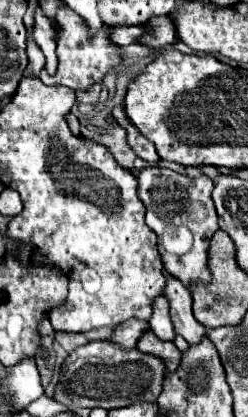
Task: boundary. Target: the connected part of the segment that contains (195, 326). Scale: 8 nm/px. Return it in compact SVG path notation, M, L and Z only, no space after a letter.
M167 276L165 292L163 296L169 300L171 308L171 322L175 326L175 332L183 336L189 344L199 342L205 336L205 326L201 326L191 312L191 294L189 288L185 288L179 280L173 280L173 276Z

